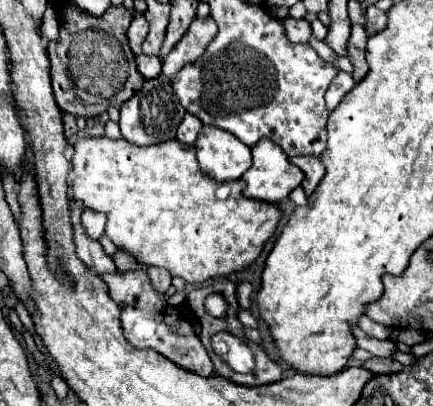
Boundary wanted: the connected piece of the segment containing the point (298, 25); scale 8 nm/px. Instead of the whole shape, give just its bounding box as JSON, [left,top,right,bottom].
[284,16,312,44]

